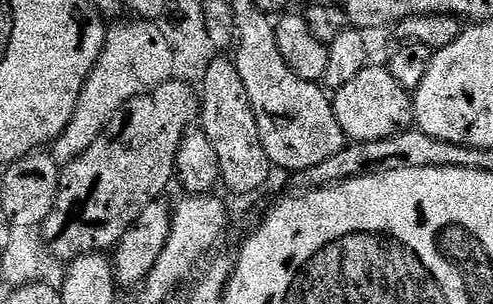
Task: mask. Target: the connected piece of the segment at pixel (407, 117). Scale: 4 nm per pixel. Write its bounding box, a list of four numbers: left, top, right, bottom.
[333,67,413,144]

